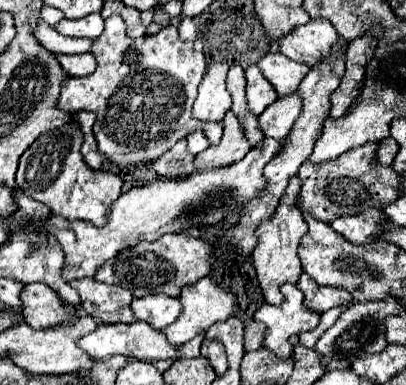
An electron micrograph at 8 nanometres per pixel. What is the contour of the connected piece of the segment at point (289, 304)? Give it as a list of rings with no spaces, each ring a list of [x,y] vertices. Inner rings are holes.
[[[283,284],[285,302],[279,306],[263,304],[253,318],[261,320],[267,326],[267,338],[263,346],[271,348],[279,358],[289,358],[293,352],[291,336],[309,332],[319,324],[319,312],[309,310],[303,304],[303,294],[295,284]]]

